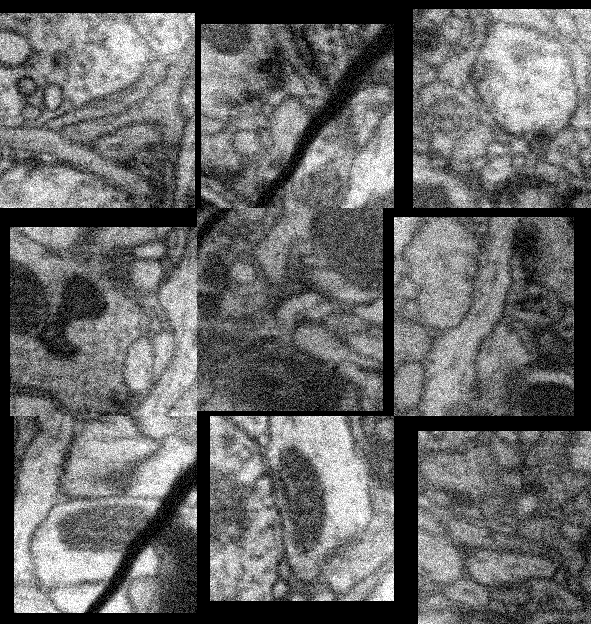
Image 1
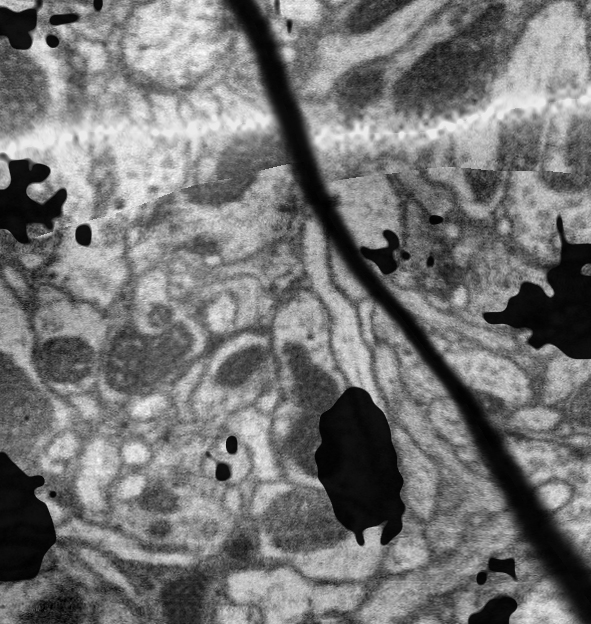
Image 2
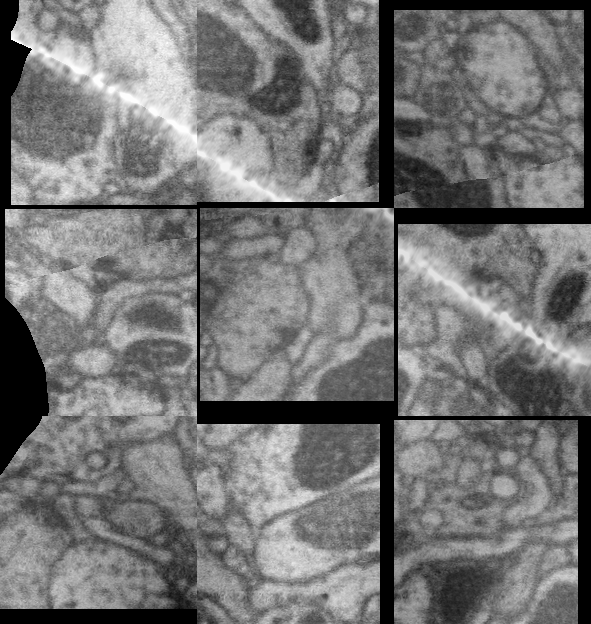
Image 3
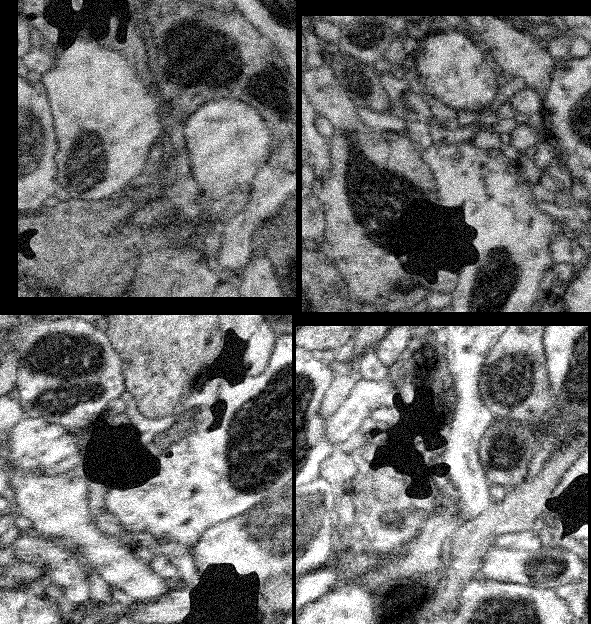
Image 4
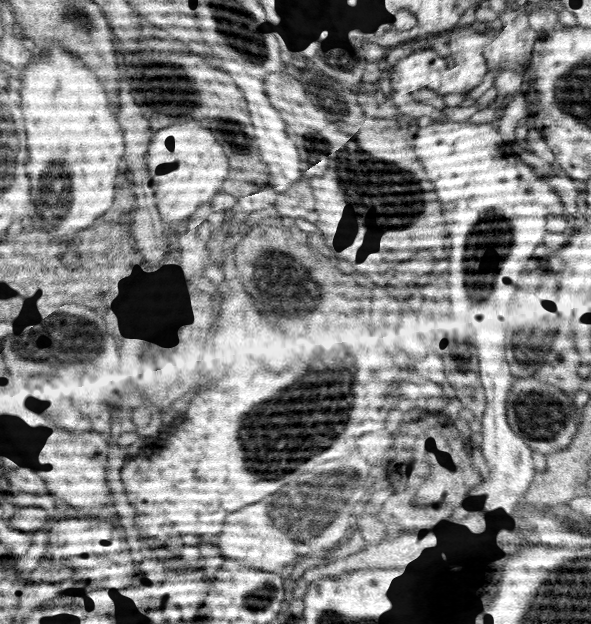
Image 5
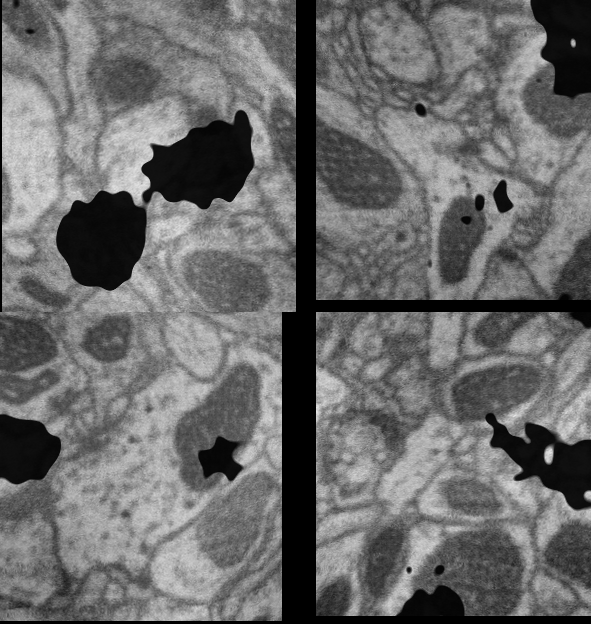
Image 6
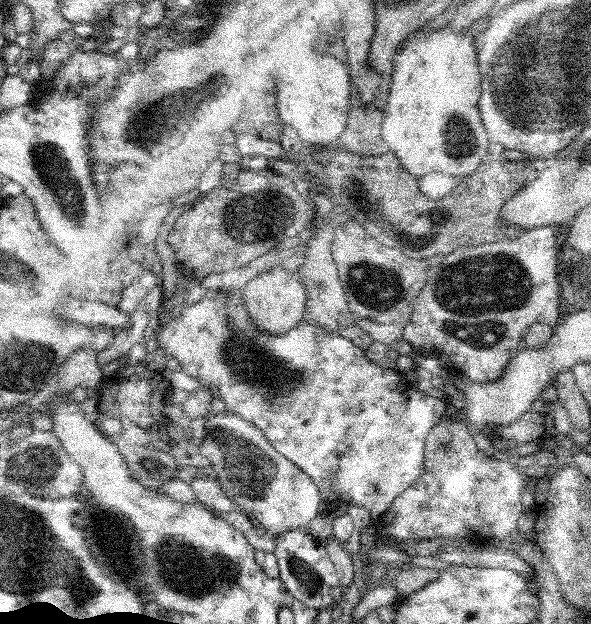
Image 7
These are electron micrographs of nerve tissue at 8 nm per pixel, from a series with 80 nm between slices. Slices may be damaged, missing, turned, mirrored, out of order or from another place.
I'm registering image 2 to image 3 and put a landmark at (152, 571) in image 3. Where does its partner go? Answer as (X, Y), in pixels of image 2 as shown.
(544, 596)

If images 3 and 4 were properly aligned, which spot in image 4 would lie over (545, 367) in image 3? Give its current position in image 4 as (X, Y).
(442, 363)

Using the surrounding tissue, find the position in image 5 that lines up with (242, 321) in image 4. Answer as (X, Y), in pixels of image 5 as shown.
(239, 315)

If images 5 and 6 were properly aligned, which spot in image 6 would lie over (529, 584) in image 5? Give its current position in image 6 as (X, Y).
(426, 552)

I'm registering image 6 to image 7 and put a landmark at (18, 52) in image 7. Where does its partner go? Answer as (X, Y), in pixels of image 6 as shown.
(481, 114)

